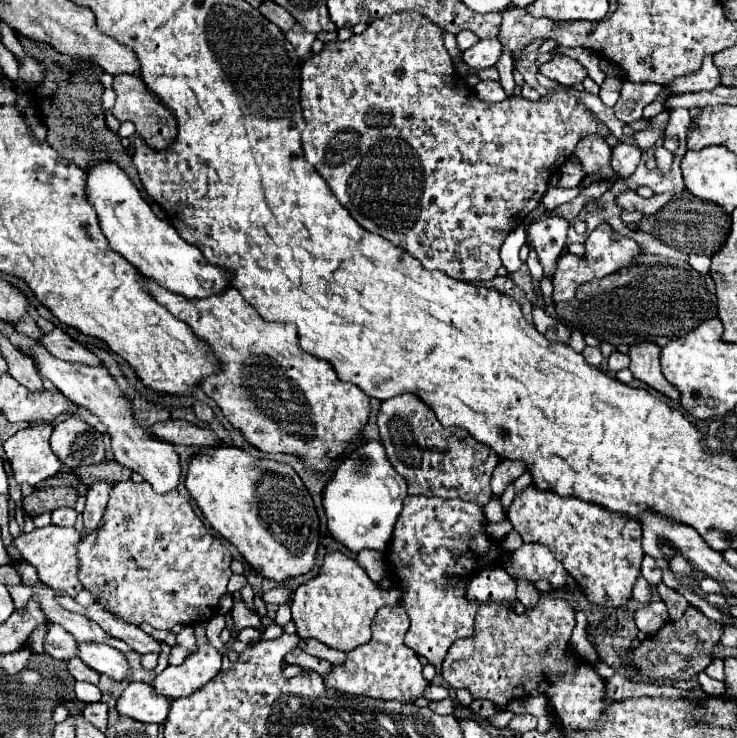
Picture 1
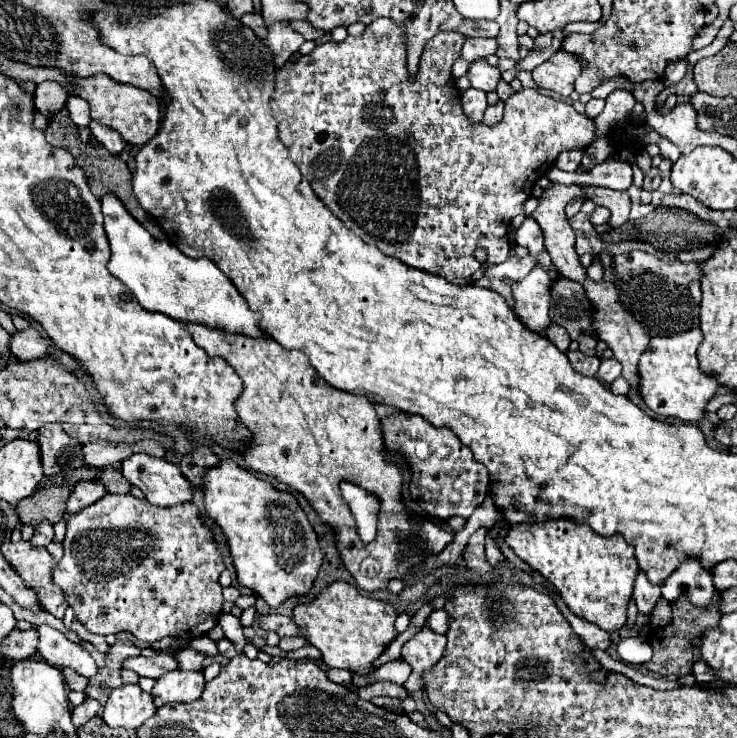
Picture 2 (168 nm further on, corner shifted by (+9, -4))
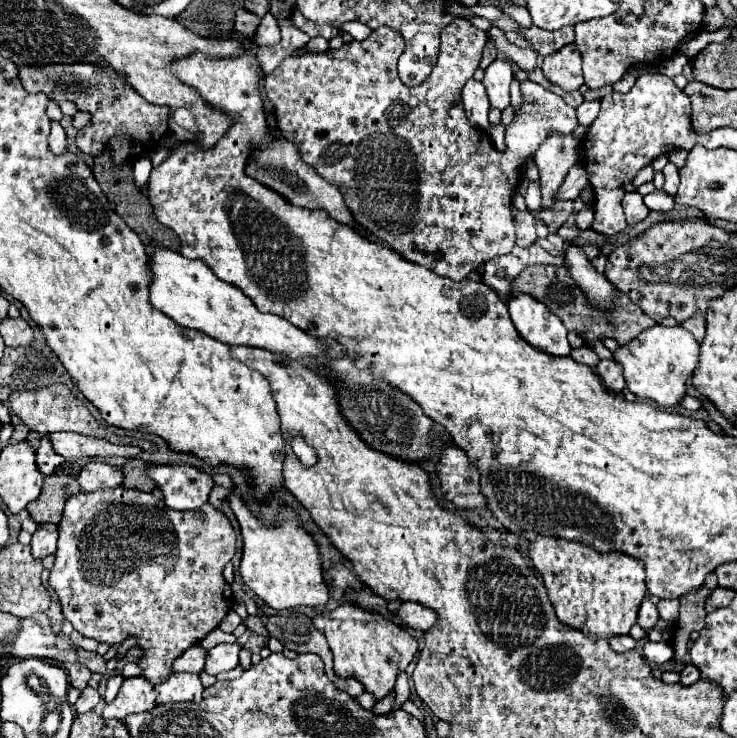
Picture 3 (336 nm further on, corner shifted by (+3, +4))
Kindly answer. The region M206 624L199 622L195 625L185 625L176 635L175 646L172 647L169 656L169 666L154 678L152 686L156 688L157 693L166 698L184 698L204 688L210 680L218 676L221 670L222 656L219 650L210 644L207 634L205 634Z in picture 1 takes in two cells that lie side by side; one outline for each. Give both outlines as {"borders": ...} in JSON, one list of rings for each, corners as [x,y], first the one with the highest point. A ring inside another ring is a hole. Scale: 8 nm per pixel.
{"borders":[[[[206,624],[193,625],[196,646],[180,665],[169,665],[154,678],[152,686],[166,698],[184,698],[204,688],[221,670],[222,656],[205,634]]],[[[185,625],[183,629],[176,635],[175,646],[172,647],[169,656],[170,665],[180,665],[185,661],[185,657],[197,649],[196,638],[193,625]]]]}

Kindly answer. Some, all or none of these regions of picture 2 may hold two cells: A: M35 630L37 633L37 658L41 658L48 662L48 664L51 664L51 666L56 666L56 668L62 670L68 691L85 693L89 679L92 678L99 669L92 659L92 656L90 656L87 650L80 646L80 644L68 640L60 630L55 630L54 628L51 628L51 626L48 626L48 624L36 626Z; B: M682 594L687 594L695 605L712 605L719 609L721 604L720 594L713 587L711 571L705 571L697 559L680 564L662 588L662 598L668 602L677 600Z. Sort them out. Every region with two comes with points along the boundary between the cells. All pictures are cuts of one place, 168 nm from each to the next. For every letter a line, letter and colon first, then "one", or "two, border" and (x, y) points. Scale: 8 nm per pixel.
A: two, border (60, 668), (70, 667), (89, 678)
B: one

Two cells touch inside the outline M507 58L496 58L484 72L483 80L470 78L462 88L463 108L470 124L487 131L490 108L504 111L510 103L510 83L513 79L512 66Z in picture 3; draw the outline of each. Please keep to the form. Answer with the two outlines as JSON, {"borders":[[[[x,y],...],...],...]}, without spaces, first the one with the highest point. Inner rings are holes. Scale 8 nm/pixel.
{"borders":[[[[496,58],[484,72],[482,84],[487,90],[490,105],[504,111],[510,103],[510,83],[513,79],[512,66],[507,58]]],[[[470,78],[462,88],[461,99],[463,108],[470,124],[475,128],[487,131],[491,124],[488,120],[490,99],[487,99],[487,90],[482,81]]]]}

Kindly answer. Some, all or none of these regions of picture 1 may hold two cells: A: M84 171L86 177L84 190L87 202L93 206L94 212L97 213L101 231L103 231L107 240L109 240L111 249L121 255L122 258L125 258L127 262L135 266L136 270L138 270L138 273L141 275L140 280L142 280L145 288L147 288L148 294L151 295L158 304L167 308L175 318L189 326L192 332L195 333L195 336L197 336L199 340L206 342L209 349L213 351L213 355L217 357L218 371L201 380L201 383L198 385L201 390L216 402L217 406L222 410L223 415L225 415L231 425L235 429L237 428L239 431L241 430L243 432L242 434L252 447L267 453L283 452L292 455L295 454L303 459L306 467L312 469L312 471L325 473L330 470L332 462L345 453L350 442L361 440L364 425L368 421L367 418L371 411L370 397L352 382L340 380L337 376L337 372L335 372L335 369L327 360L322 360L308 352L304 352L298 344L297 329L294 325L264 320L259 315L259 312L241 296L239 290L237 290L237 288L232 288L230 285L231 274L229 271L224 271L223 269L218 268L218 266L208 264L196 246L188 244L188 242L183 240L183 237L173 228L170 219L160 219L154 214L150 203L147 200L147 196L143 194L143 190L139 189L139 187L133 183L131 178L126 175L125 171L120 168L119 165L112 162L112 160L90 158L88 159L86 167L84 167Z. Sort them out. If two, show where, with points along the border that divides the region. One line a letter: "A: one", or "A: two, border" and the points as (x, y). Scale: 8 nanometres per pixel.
A: two, border (141, 276), (144, 275), (154, 279), (161, 286), (191, 298), (208, 296), (230, 286)

